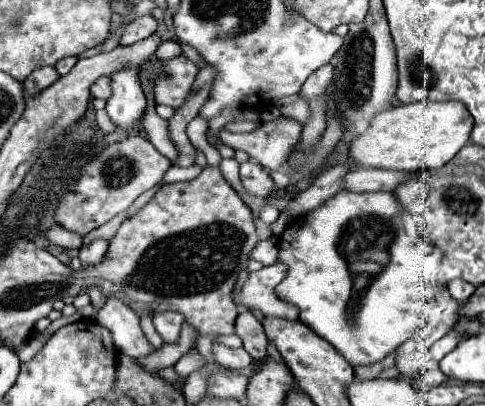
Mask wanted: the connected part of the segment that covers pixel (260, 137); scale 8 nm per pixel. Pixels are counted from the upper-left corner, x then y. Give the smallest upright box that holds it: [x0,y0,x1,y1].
[220,116,302,170]

